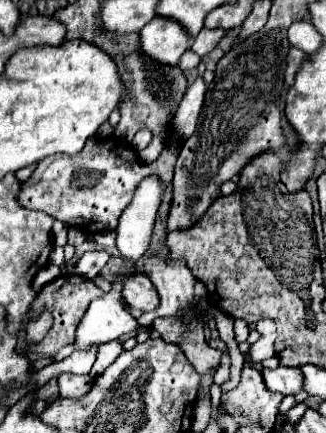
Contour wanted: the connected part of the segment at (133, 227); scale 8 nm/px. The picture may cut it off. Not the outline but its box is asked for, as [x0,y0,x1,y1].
[116,176,164,262]

